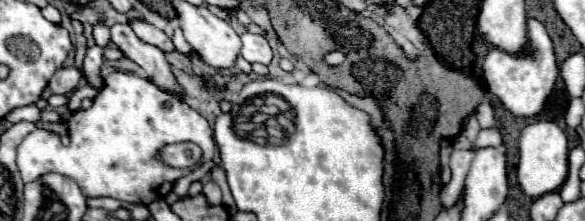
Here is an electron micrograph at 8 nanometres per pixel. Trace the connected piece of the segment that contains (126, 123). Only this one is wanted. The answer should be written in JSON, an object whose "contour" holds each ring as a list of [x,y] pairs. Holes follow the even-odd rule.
{"contour":[[[112,71],[94,97],[94,105],[76,115],[76,125],[68,131],[68,145],[44,128],[36,128],[23,139],[17,148],[16,165],[24,183],[54,171],[74,179],[84,197],[114,197],[124,203],[148,205],[166,197],[176,179],[212,161],[216,153],[212,127],[202,115],[186,101],[162,93],[148,79],[132,72]],[[166,99],[172,99],[172,109],[166,107]],[[182,141],[192,141],[202,149],[200,163],[190,169],[170,167],[158,155],[166,145]]]}

